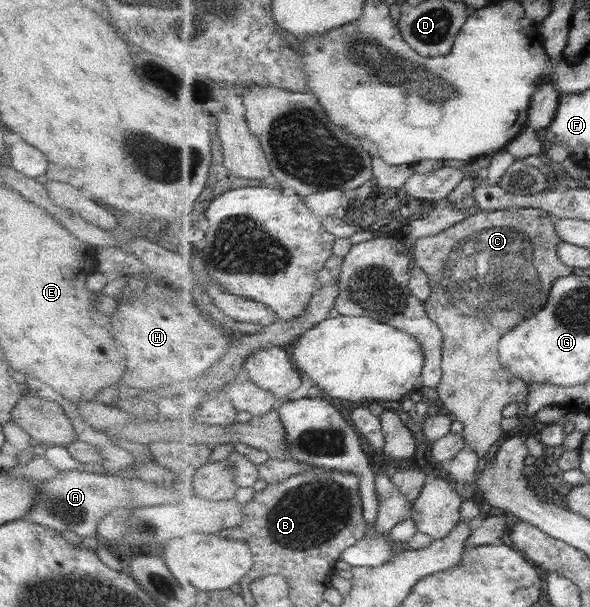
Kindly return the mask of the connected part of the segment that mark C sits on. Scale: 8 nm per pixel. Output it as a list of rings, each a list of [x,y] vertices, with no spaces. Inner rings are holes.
[[[536,208],[474,211],[455,226],[435,236],[417,239],[411,246],[415,264],[431,276],[432,296],[427,302],[426,310],[445,336],[444,375],[436,388],[439,394],[438,404],[450,411],[456,420],[465,424],[463,436],[467,447],[475,449],[480,458],[491,450],[491,446],[503,434],[503,410],[511,402],[527,401],[530,394],[528,384],[520,378],[513,378],[501,364],[502,336],[508,333],[511,326],[543,310],[551,295],[553,284],[558,279],[573,274],[573,268],[561,260],[558,252],[564,240],[557,232],[556,223],[557,220],[552,215]]]

